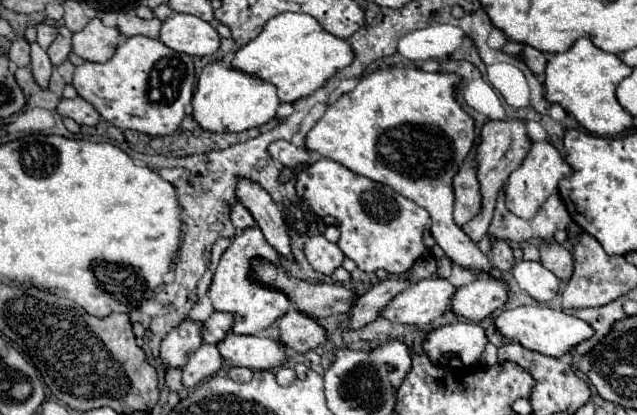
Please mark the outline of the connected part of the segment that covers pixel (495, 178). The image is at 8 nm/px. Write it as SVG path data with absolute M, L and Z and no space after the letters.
M505 119L505 121L487 121L483 125L483 129L481 129L481 145L477 149L477 163L479 163L477 175L479 175L481 193L483 193L483 209L475 219L471 219L463 227L463 231L467 233L467 237L473 243L479 243L487 235L487 229L489 229L489 223L491 223L491 217L493 217L493 209L495 209L497 193L507 183L511 171L515 171L523 163L529 149L531 149L531 139L527 135L525 121L521 121L521 119Z

